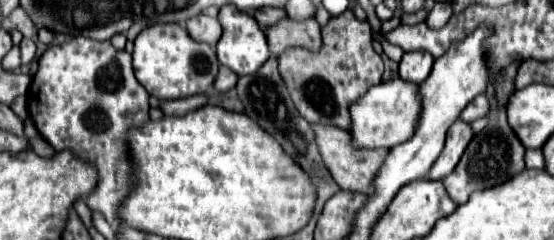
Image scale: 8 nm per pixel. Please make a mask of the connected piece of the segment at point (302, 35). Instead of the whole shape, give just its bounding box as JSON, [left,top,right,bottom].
[266,18,322,56]

